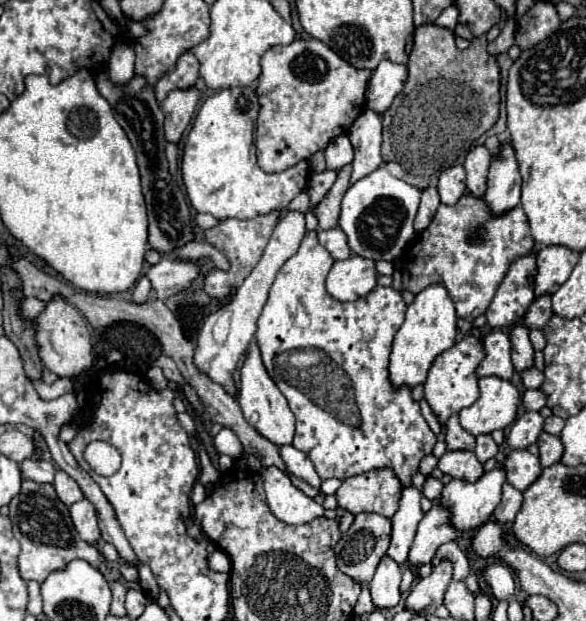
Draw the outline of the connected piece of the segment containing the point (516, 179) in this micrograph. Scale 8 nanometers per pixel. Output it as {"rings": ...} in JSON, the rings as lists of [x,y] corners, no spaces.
{"rings":[[[503,141],[499,153],[493,155],[489,165],[485,201],[495,215],[501,215],[519,205],[519,197],[521,197],[519,165],[511,143]]]}

